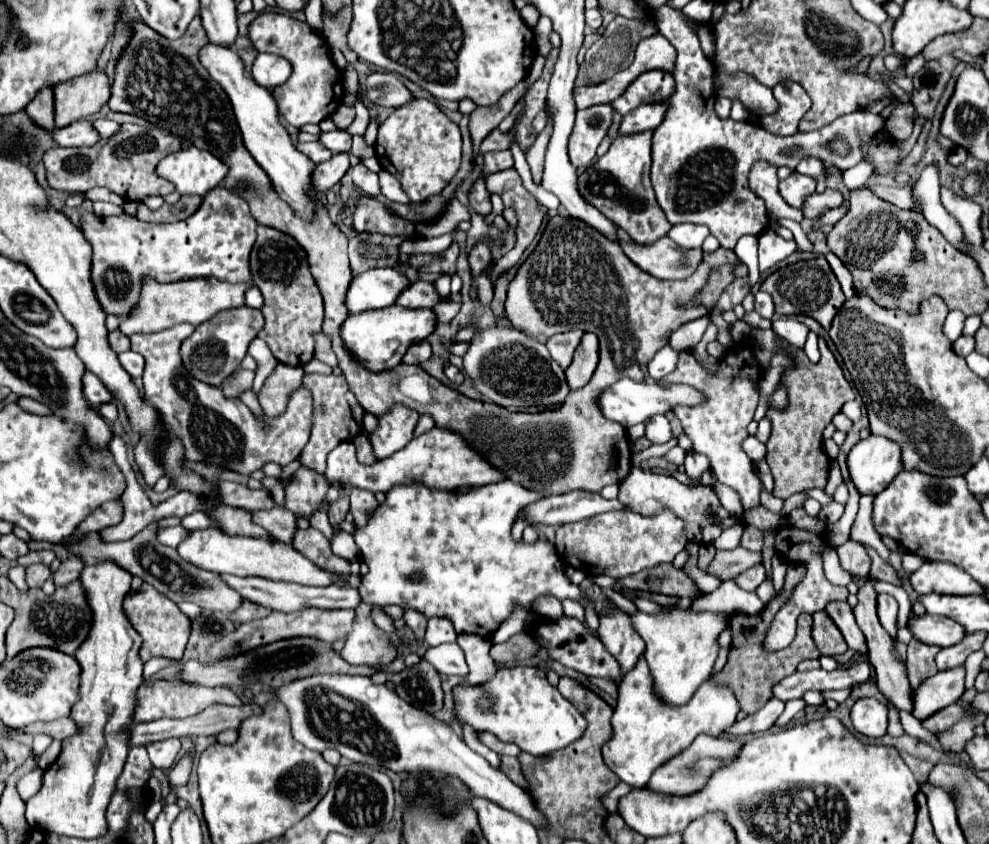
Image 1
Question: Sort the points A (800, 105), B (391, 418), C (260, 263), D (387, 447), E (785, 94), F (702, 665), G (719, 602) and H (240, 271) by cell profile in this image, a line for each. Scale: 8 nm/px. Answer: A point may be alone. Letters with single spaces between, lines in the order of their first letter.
A E
B D
C
F
G
H

